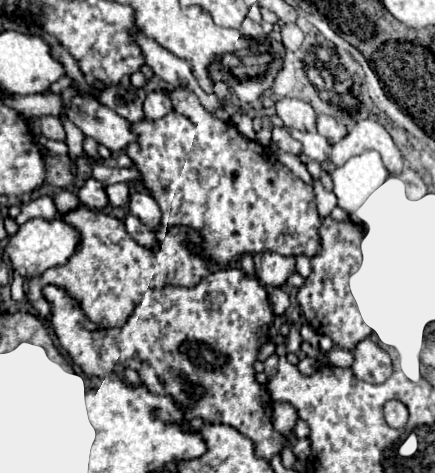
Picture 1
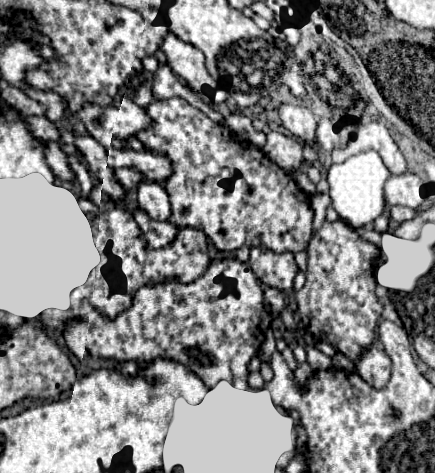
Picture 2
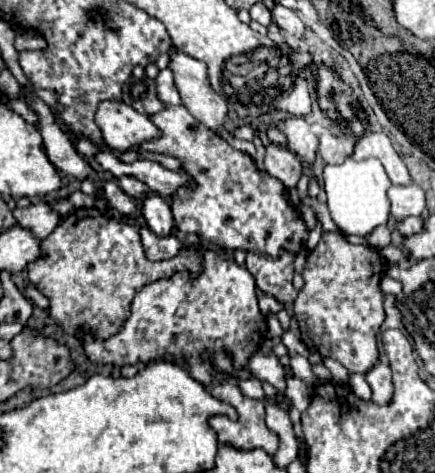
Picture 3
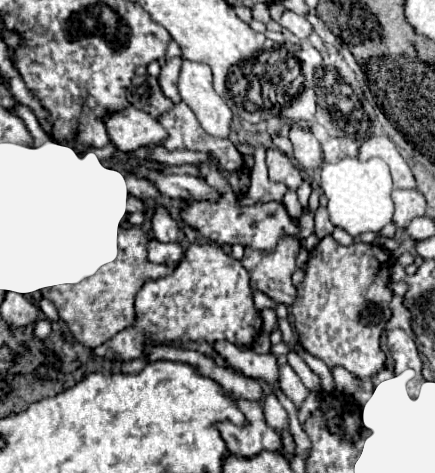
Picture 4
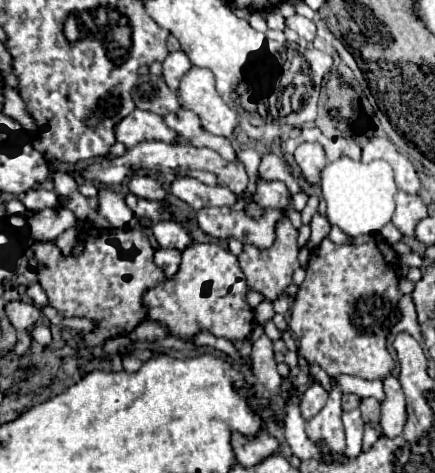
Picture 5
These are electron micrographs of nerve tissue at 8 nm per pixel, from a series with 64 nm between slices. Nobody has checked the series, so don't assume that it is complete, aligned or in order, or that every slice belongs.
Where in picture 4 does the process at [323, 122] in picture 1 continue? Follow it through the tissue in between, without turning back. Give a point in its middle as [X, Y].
[335, 149]

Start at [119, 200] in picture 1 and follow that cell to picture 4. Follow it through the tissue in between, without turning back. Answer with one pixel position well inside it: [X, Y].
[137, 187]

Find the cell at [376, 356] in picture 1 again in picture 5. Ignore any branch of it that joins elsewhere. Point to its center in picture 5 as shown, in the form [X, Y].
[393, 408]

